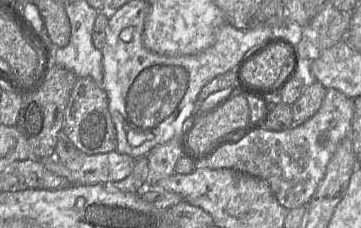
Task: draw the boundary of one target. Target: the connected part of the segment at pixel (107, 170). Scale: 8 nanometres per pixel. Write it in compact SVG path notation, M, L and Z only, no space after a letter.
M116 150L109 153L86 154L73 161L61 163L53 155L42 160L48 170L65 178L69 185L113 183L128 177L136 159Z

